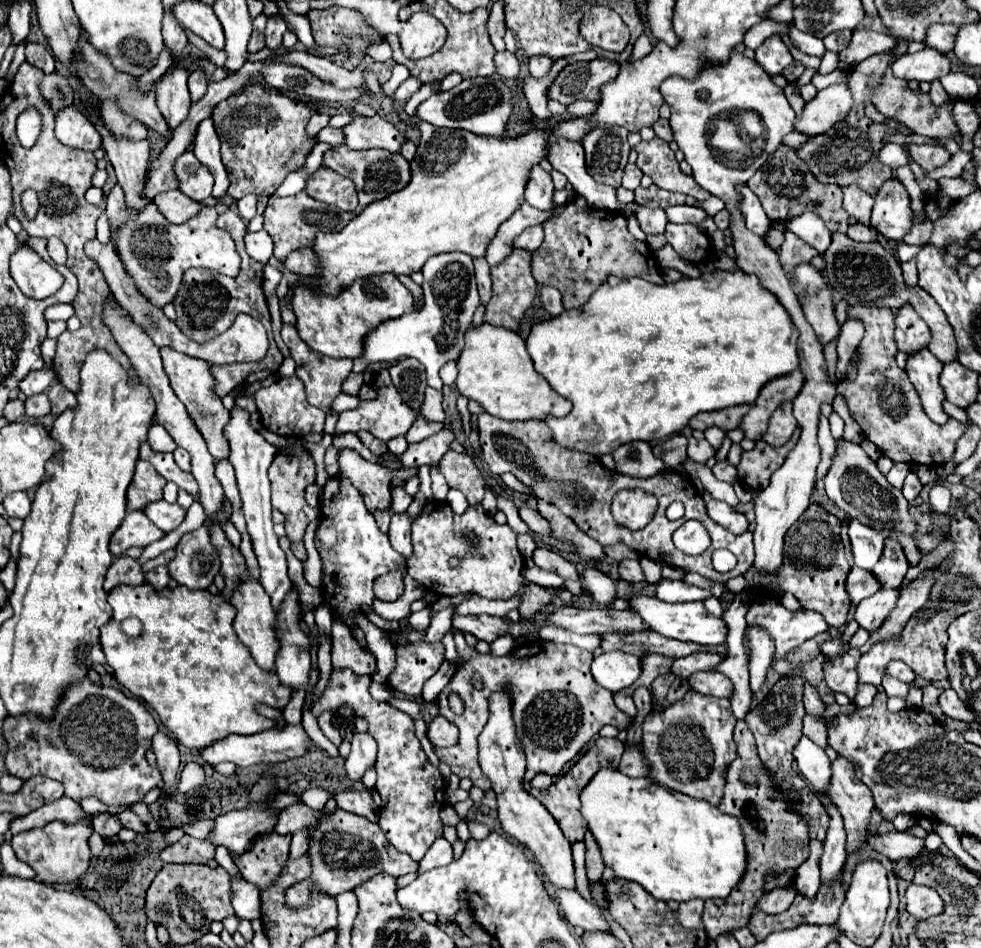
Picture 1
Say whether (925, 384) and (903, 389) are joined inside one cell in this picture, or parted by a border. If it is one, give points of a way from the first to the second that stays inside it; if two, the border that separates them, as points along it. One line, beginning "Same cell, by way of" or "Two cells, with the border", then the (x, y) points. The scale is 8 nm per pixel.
Two cells, with the border (905, 370), (909, 380), (918, 392), (926, 415), (936, 425), (941, 426), (945, 425), (949, 418)

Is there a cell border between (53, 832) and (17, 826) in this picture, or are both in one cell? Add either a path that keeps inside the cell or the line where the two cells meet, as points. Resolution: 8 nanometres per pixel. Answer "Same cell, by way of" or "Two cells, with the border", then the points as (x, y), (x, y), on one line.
Two cells, with the border (14, 835), (35, 828), (44, 827), (44, 825), (47, 825), (52, 821), (58, 820), (64, 823), (72, 824), (86, 818)

